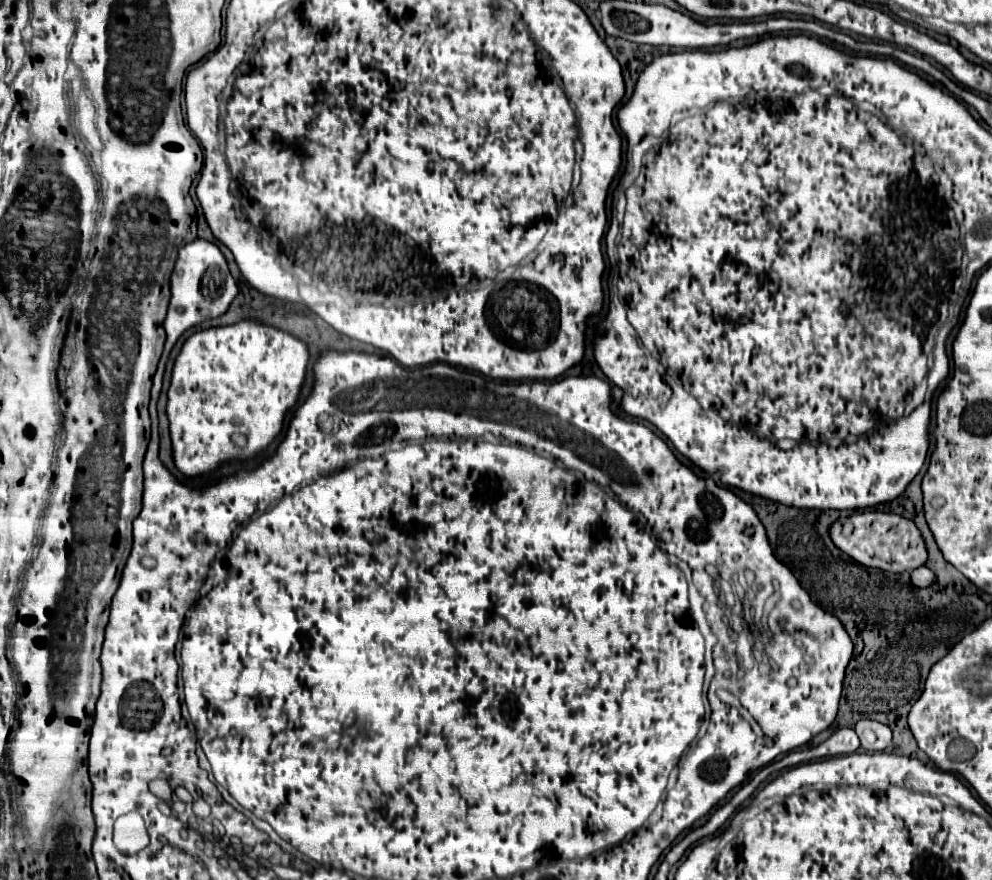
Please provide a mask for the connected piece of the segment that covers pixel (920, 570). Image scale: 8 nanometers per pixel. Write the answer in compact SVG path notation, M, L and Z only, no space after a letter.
M917 567L911 571L911 583L915 587L929 587L929 583L933 583L935 575L927 569L927 567Z

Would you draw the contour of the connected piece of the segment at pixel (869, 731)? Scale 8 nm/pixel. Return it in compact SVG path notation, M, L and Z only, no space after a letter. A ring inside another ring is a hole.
M861 719L855 725L855 731L861 739L861 747L865 751L883 751L891 743L891 729L879 721Z

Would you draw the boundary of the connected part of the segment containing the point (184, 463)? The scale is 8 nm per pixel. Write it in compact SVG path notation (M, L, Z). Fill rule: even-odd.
M255 321L193 333L175 361L166 406L177 469L183 475L193 477L217 469L223 461L247 459L265 449L279 435L287 409L293 407L299 397L307 363L309 351L303 341ZM235 435L243 435L245 445L235 445Z

